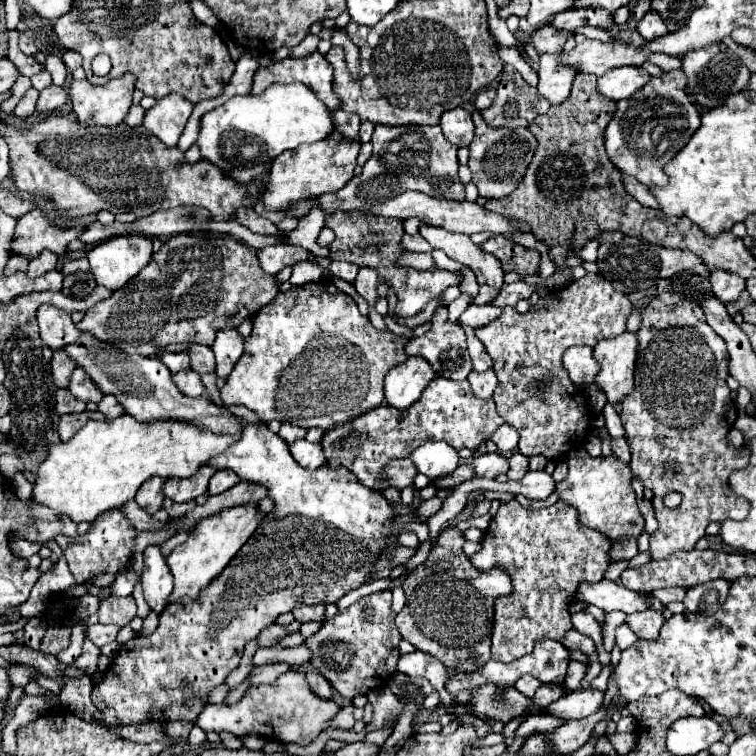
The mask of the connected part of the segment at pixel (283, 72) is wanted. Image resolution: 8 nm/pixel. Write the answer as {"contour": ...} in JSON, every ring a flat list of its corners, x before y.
{"contour":[[319,51,303,59,283,59,269,67,259,67,253,77,251,93,257,95,273,83,295,83,295,81,305,83,317,95,317,99,323,101,329,109,339,107,339,99,331,91,333,67]]}

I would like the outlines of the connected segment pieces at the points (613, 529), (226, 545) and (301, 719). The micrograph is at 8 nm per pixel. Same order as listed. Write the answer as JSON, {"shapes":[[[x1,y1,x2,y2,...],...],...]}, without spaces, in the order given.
{"shapes":[[[587,451,569,457,567,465,567,477,555,485,555,493,559,495,559,499,577,509,579,521,583,525,603,533,611,541,611,549,607,555,613,563,633,559,639,553,637,539,643,533,643,515,637,507,637,495,631,487,629,465,619,461,615,455,593,459]],[[249,503,249,505,229,507,213,517,199,521,191,529,189,539,177,549,173,549,167,557,167,565,175,579,175,587,173,587,173,593,169,595,169,603,175,603,183,597,197,599,199,591,207,587,209,583,213,583,213,579,217,579,223,573,227,563,237,555,237,551,245,545,245,541,255,533,261,519,263,515,257,511,257,503]],[[287,671,283,673,275,683,271,685,257,685,249,687,241,701,227,705,227,703,209,703,201,711,197,725,203,731,215,731,215,733,233,733,237,737,245,735,259,735,267,741,279,741,279,743,297,743,297,745,309,745,323,729,325,723,339,711,339,705,335,701,319,699,307,685,305,673,299,671]]]}

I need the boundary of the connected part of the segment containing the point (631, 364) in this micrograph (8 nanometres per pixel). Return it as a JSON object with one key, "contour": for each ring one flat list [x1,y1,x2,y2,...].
{"contour":[[625,331,617,337,603,339,593,347,593,355,601,365,595,383,607,393,607,401,620,413,621,399,633,391,637,333]]}

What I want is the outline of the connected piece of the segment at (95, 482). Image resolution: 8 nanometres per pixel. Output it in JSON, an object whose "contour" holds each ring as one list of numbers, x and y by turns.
{"contour":[[121,415,113,421,87,421,69,441,55,443,45,463,41,463,35,485,33,485,33,501,39,505,45,505,61,515,67,515,71,521,81,523,93,523,101,513,123,507,127,501,131,501,143,481,149,477,189,477,193,475,207,459,219,455,225,451,233,441,237,439,231,435,213,435,203,433,197,427,191,427,189,423,179,421,155,421,155,423,139,423,129,415]]}

